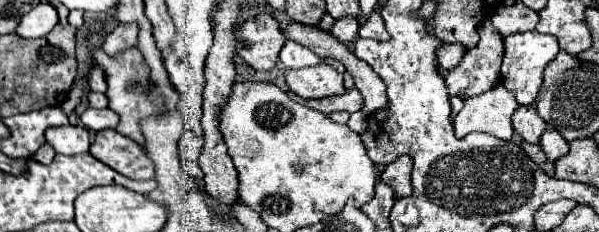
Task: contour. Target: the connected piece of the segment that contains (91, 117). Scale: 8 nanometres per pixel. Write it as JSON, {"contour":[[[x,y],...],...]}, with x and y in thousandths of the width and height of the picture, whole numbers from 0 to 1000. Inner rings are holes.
{"contour":[[[145,466],[142,491],[135,500],[135,526],[142,534],[142,552],[149,560],[175,560],[175,552],[192,552],[199,526],[199,491],[192,491],[185,466]]]}

